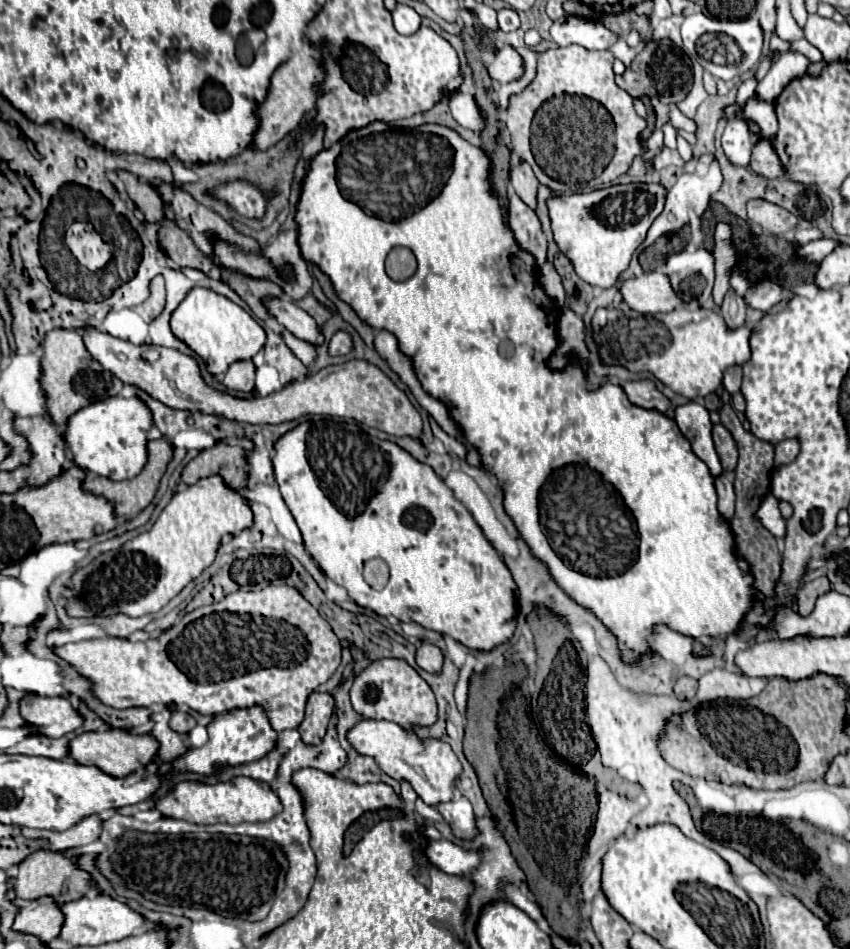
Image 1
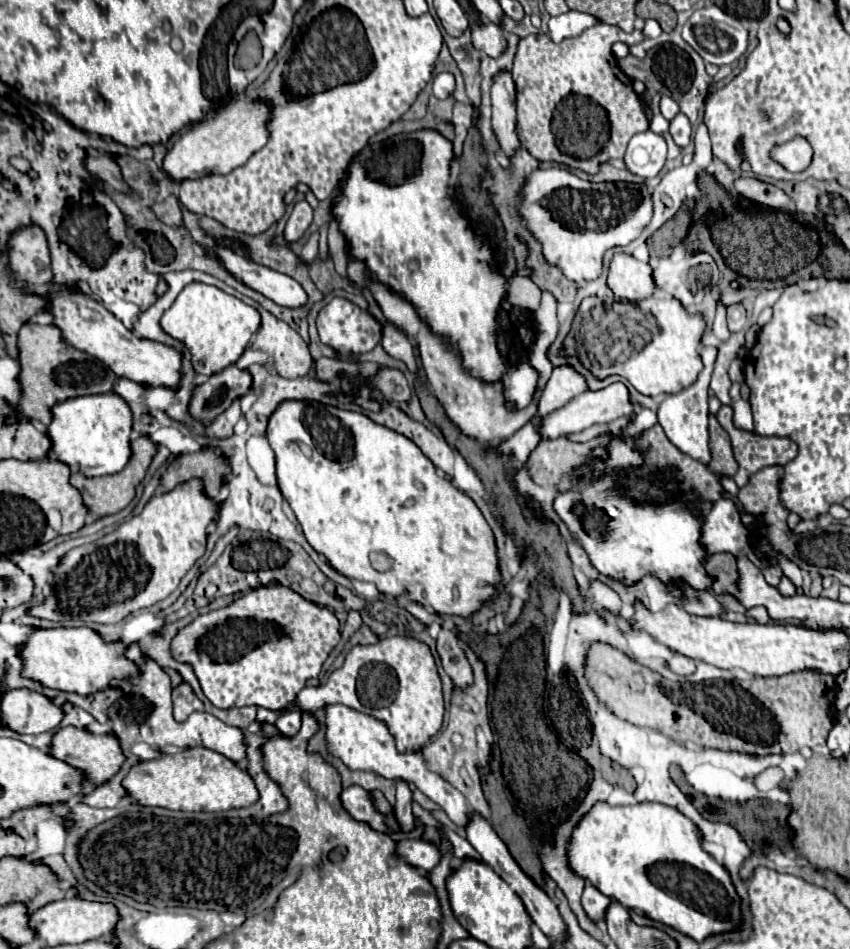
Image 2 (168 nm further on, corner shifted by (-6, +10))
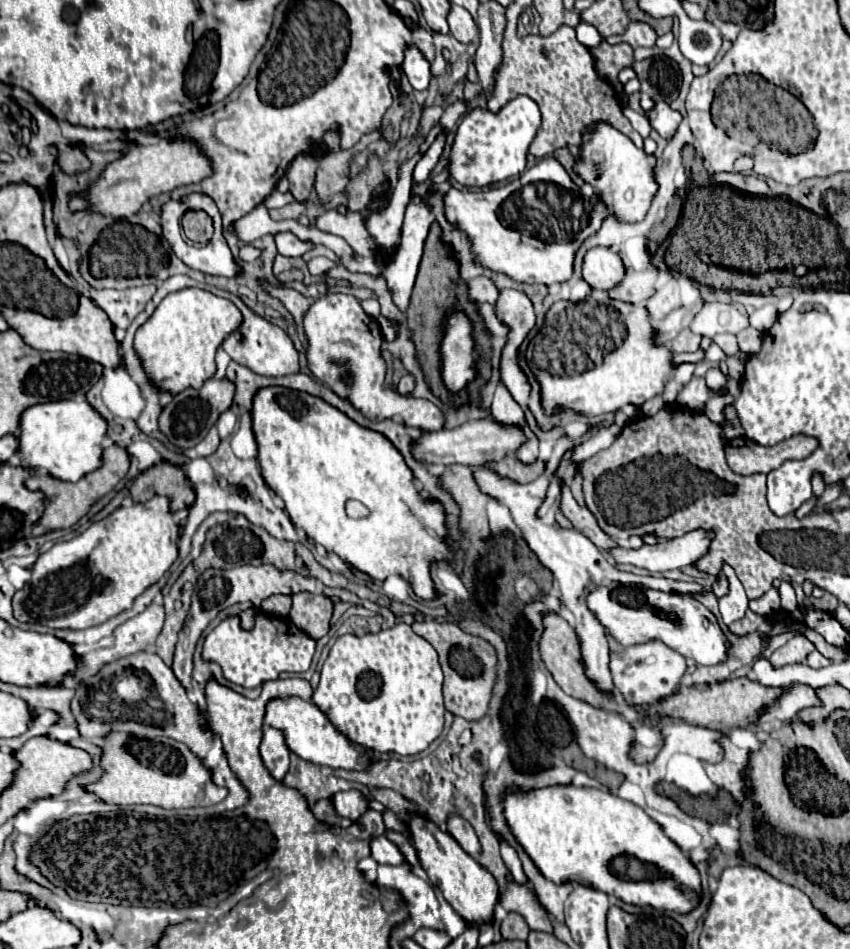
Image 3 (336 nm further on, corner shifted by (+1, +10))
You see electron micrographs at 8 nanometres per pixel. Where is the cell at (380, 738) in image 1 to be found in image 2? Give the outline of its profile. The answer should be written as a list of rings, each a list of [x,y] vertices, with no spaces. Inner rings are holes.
[[[334,704],[334,706],[324,708],[324,726],[326,726],[324,738],[326,738],[328,752],[334,758],[340,758],[350,770],[376,772],[376,774],[384,776],[386,780],[406,780],[406,782],[414,784],[416,788],[420,788],[432,802],[442,806],[442,810],[448,814],[448,818],[458,828],[464,828],[464,824],[468,824],[468,816],[472,816],[472,810],[468,808],[468,802],[464,800],[464,796],[454,786],[450,786],[446,780],[442,780],[442,776],[438,776],[426,768],[426,762],[424,762],[420,750],[400,754],[396,750],[394,738],[390,736],[384,722],[380,722],[368,714],[356,712],[348,706]]]

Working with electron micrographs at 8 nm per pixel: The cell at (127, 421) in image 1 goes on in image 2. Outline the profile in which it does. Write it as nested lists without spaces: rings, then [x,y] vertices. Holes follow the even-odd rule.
[[[96,394],[64,400],[52,408],[52,422],[46,428],[46,436],[52,442],[50,452],[56,460],[78,466],[78,470],[92,476],[106,476],[124,470],[130,460],[130,432],[132,412],[128,404],[116,394]]]

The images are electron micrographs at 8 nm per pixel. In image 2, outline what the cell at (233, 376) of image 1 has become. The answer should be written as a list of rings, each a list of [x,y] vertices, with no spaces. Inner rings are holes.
[[[234,364],[194,388],[188,412],[202,426],[210,426],[236,398],[252,388],[252,376]]]

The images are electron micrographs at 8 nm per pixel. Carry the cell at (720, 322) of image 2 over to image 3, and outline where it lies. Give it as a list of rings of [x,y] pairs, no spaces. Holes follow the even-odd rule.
[[[717,334],[717,336],[713,338],[713,342],[715,342],[727,356],[735,356],[735,354],[739,354],[737,338],[731,336],[731,334]]]

